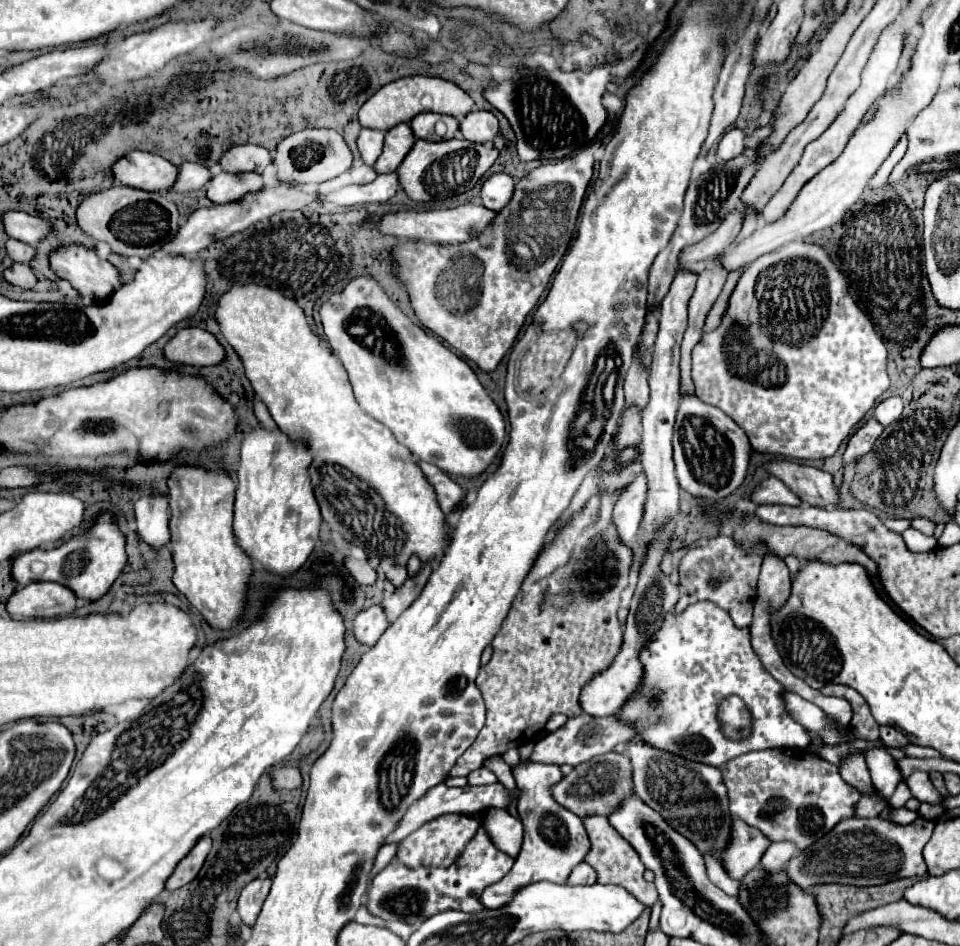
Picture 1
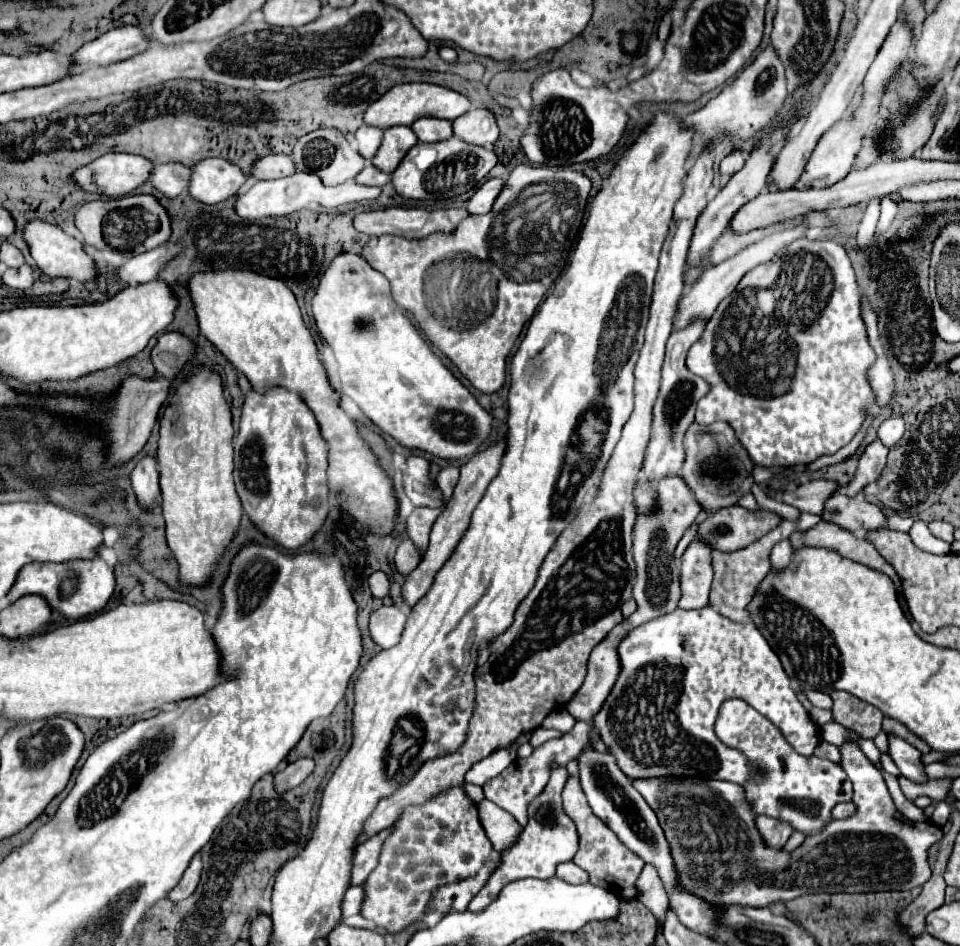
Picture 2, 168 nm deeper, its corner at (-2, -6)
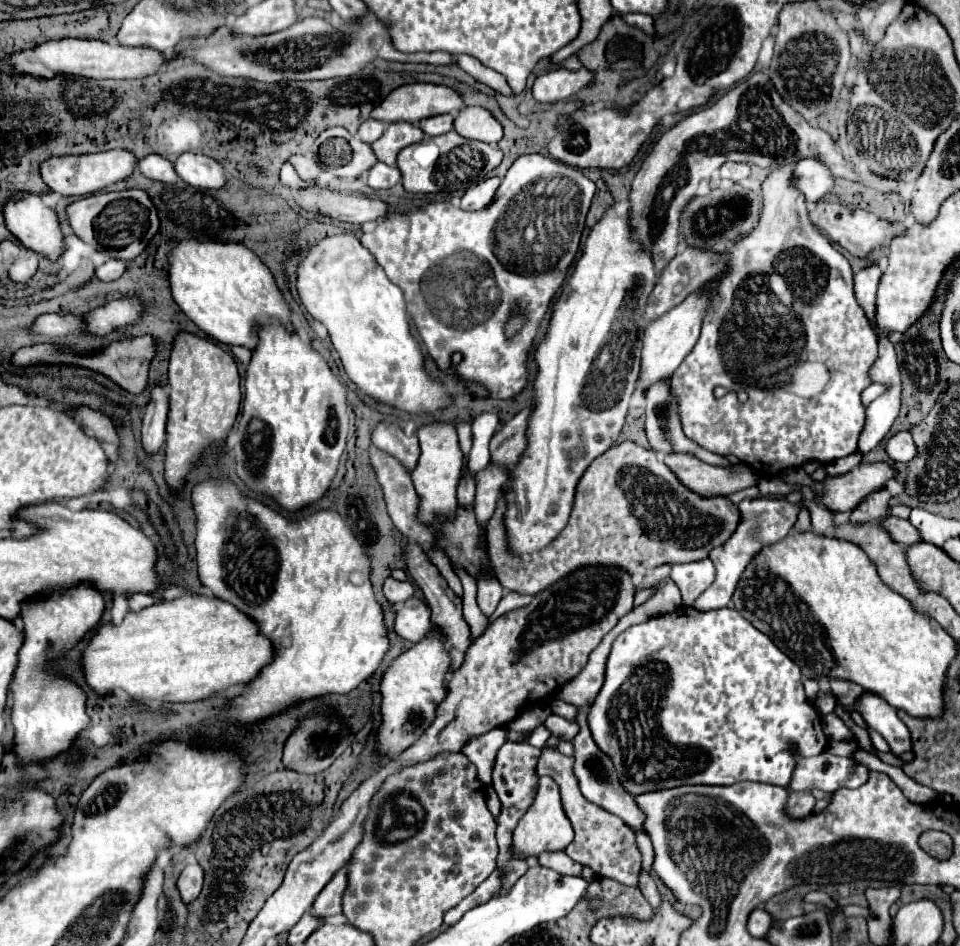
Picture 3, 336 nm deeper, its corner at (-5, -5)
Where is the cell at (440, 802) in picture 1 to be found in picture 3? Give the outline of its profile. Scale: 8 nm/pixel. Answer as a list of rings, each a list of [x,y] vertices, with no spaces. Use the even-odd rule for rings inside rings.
[[[342,868],[334,874],[334,878],[318,894],[318,898],[314,902],[316,916],[330,918],[330,916],[342,912],[342,896],[346,892],[346,884],[348,884],[348,868]]]

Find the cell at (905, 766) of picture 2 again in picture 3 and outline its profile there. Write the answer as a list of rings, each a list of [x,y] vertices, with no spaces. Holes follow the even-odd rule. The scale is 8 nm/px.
[[[866,692],[858,700],[856,708],[866,724],[884,736],[884,740],[890,744],[892,754],[900,756],[904,752],[910,752],[910,732],[906,724],[896,716],[896,708],[870,692]]]

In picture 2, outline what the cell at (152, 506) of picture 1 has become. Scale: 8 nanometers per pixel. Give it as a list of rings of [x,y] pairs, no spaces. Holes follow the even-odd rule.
[[[147,453],[143,455],[133,473],[131,473],[131,483],[133,483],[133,489],[139,497],[139,501],[145,505],[145,507],[155,507],[159,505],[159,471],[157,471],[157,461],[155,461],[155,455]]]

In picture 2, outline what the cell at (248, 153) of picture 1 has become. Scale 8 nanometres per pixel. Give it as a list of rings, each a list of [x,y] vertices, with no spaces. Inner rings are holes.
[[[267,155],[261,157],[253,167],[255,179],[277,179],[277,177],[293,175],[295,171],[297,171],[295,163],[289,155]]]

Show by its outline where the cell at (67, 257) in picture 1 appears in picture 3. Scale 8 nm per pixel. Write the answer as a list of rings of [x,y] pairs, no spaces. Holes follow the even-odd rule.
[[[16,194],[4,208],[4,218],[6,218],[6,226],[8,230],[32,252],[46,256],[48,260],[58,260],[58,256],[62,256],[64,252],[64,232],[60,228],[58,216],[44,206],[44,202],[40,200],[40,196],[36,194]]]

